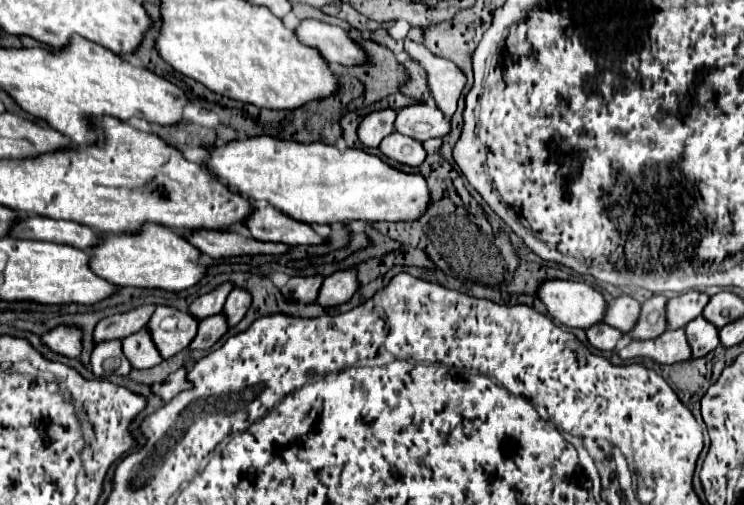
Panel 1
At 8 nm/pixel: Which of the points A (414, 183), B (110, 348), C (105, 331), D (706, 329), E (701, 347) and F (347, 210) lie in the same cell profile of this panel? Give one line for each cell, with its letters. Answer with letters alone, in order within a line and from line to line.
A F
B
C
D E

